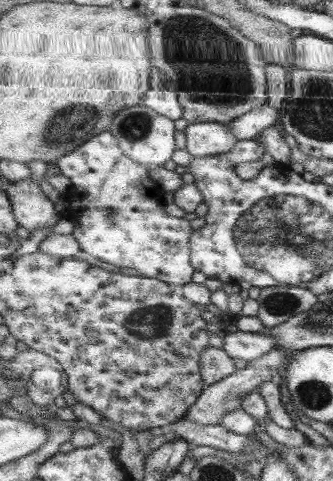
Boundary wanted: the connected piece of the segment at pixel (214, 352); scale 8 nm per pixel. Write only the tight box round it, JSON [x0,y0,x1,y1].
[201,346,237,386]

